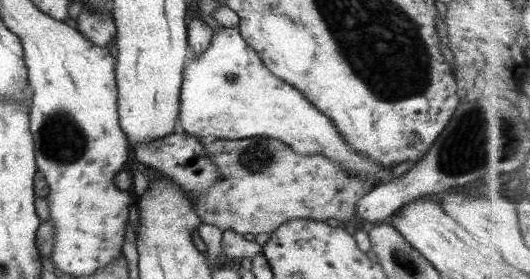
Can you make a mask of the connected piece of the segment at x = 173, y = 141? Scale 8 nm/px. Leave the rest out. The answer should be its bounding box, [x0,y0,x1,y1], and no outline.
[132,133,216,200]

